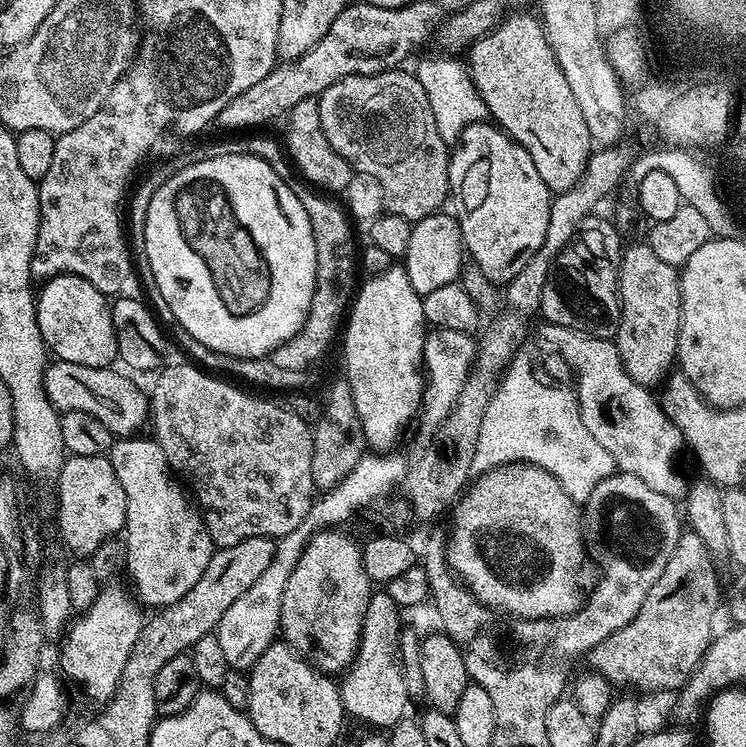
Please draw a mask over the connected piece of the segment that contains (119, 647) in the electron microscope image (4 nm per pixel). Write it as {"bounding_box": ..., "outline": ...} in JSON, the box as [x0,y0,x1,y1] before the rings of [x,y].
{"bounding_box":[59,587,142,702],"outline":[[[101,587],[96,601],[71,621],[63,637],[65,640],[60,648],[59,671],[65,677],[68,675],[78,687],[84,688],[85,694],[92,700],[107,702],[114,694],[120,681],[122,666],[126,666],[126,658],[130,656],[134,638],[138,638],[140,633],[142,608],[130,592],[129,596],[124,588]]]}

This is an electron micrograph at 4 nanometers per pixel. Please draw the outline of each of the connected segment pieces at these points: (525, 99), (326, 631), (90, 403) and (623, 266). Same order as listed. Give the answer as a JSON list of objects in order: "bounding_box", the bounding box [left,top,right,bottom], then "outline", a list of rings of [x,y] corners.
[{"bounding_box":[466,10,594,194],"outline":[[[516,10],[511,14],[505,15],[500,23],[495,28],[489,29],[484,36],[477,37],[472,41],[470,47],[467,49],[466,67],[468,72],[472,75],[474,86],[478,90],[478,94],[482,94],[482,100],[486,102],[488,107],[489,117],[499,127],[503,128],[517,144],[521,144],[530,154],[530,162],[534,162],[534,167],[538,170],[538,175],[541,176],[542,182],[546,182],[548,191],[555,194],[558,192],[565,192],[570,190],[570,186],[574,186],[582,178],[583,172],[587,169],[588,156],[594,151],[594,141],[590,130],[586,126],[586,118],[582,118],[582,109],[578,107],[578,102],[574,98],[574,93],[570,91],[570,82],[566,82],[566,74],[562,74],[562,66],[558,62],[558,58],[554,54],[554,50],[548,41],[548,33],[545,32],[543,23],[535,15],[527,16],[527,11]]]},{"bounding_box":[279,530,374,674],"outline":[[[344,530],[316,532],[301,550],[298,562],[282,590],[279,635],[283,643],[290,645],[303,660],[317,672],[340,674],[351,665],[360,645],[360,631],[366,614],[366,606],[374,591],[373,581],[368,579],[360,557],[361,545],[355,544]]]},{"bounding_box":[44,359,150,437],"outline":[[[53,359],[48,367],[44,370],[44,393],[48,401],[56,407],[56,411],[63,414],[70,410],[82,410],[86,414],[90,414],[94,418],[98,418],[98,422],[102,422],[102,426],[106,426],[112,432],[113,437],[135,437],[140,427],[147,425],[150,420],[150,400],[144,392],[131,380],[131,375],[125,374],[123,371],[115,372],[115,367],[95,368],[94,366],[78,366],[78,362],[66,362],[65,360]]]},{"bounding_box":[614,242,681,385],"outline":[[[646,242],[629,248],[627,245],[620,253],[620,323],[616,326],[614,343],[626,374],[634,382],[659,385],[673,371],[681,314],[678,269],[670,266],[670,262],[662,262]]]}]

